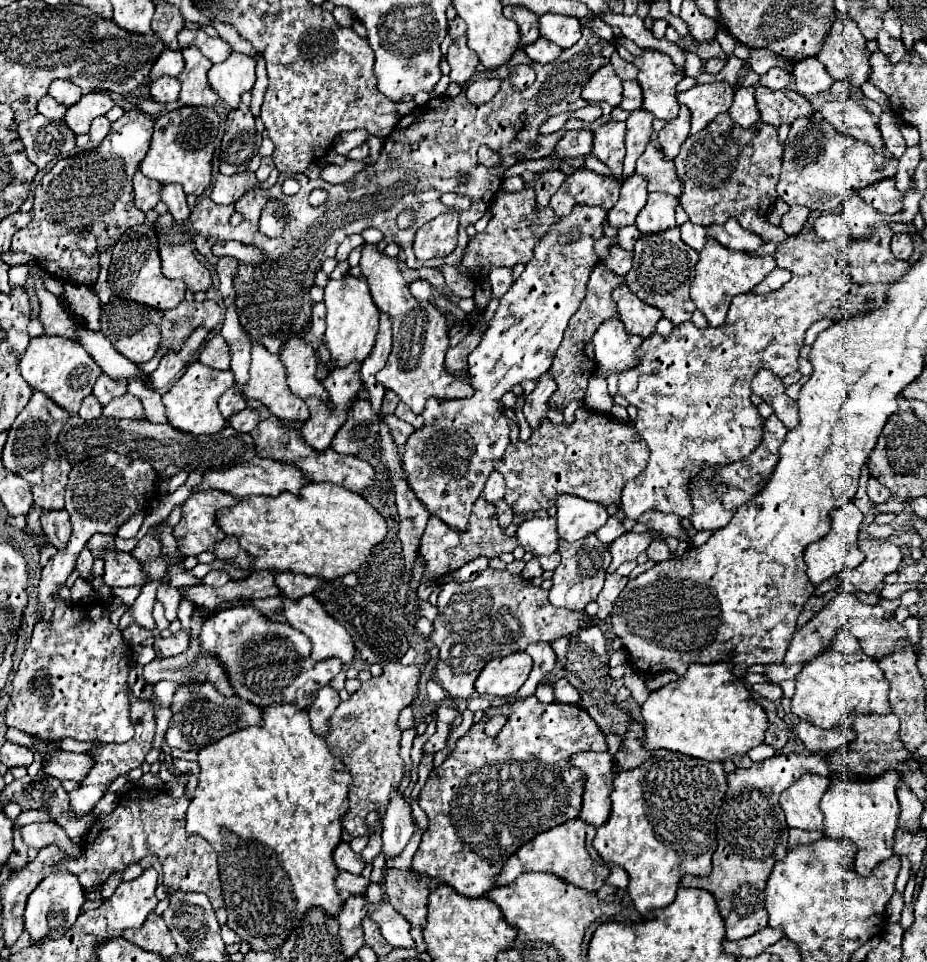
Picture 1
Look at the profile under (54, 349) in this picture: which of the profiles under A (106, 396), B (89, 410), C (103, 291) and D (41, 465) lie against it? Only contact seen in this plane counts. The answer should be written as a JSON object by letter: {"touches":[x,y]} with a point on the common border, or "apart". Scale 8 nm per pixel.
{"A":{"touches":[95,382]},"B":{"touches":[81,402]},"C":"apart","D":{"touches":[53,401]}}

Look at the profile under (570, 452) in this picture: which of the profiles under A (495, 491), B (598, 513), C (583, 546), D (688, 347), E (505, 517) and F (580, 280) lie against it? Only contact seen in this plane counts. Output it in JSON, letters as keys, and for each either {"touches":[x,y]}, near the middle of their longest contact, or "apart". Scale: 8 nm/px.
{"A":{"touches":[504,482]},"B":{"touches":[580,497]},"C":"apart","D":{"touches":[643,466]},"E":{"touches":[509,507]},"F":{"touches":[500,457]}}

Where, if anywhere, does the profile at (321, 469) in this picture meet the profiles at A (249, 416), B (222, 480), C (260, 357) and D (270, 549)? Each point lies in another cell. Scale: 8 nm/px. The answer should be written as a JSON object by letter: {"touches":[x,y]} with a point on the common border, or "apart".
{"A":{"touches":[260,420]},"B":{"touches":[287,463]},"C":{"touches":[271,412]},"D":{"touches":[336,485]}}

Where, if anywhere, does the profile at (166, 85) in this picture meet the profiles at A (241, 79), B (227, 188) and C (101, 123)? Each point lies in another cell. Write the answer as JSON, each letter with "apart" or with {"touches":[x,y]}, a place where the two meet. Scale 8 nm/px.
{"A":"apart","B":"apart","C":"apart"}

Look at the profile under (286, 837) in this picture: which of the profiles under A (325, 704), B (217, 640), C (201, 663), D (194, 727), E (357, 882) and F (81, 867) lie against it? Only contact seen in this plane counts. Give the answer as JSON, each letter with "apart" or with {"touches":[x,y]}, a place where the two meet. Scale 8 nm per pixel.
{"A":{"touches":[312,725]},"B":{"touches":[286,703]},"C":"apart","D":{"touches":[235,731]},"E":{"touches":[336,887]},"F":{"touches":[213,849]}}

